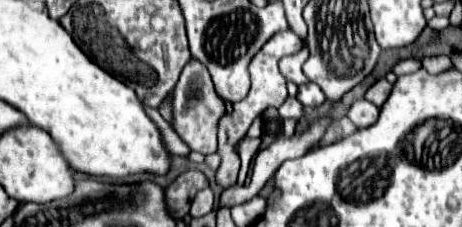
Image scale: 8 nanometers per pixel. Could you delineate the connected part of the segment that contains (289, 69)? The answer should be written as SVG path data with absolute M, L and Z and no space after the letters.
M304 42L304 49L302 51L298 51L298 53L294 53L294 55L290 55L288 57L288 61L280 61L278 65L280 65L280 71L282 71L282 75L288 79L288 81L292 81L292 83L296 83L296 85L302 85L302 83L306 83L308 81L308 77L302 73L302 65L304 65L304 61L308 59L308 47L306 42Z

